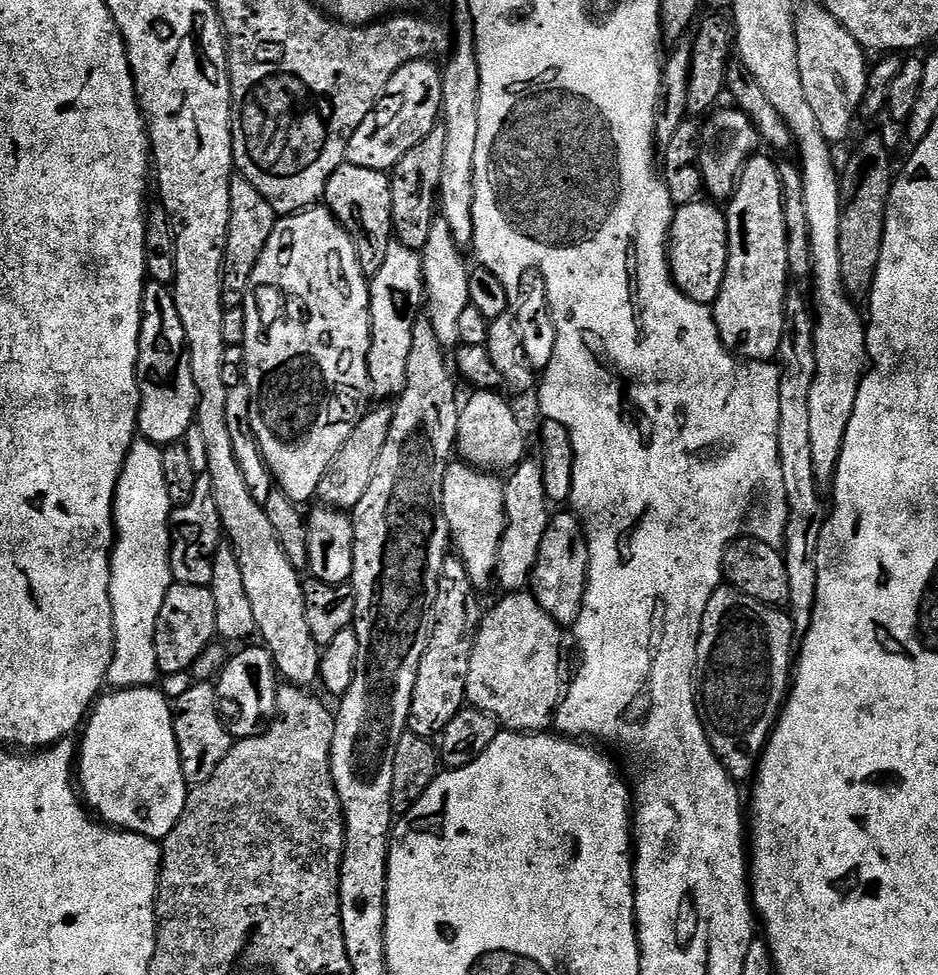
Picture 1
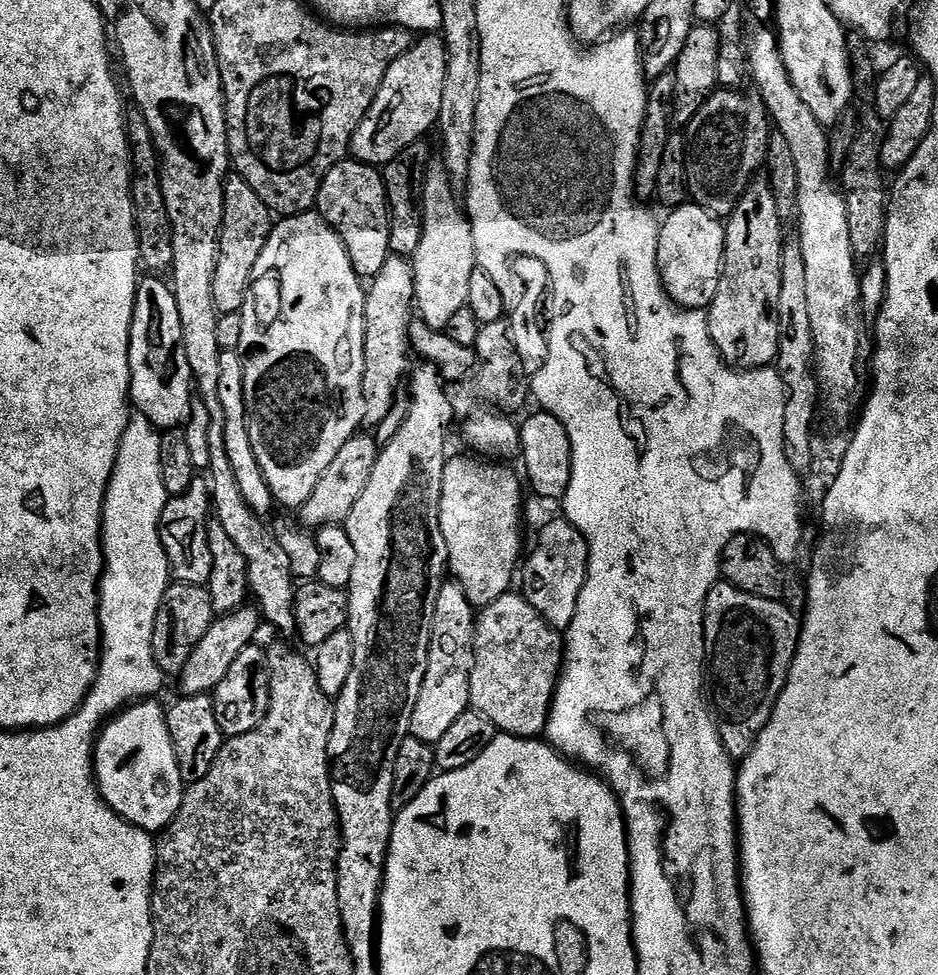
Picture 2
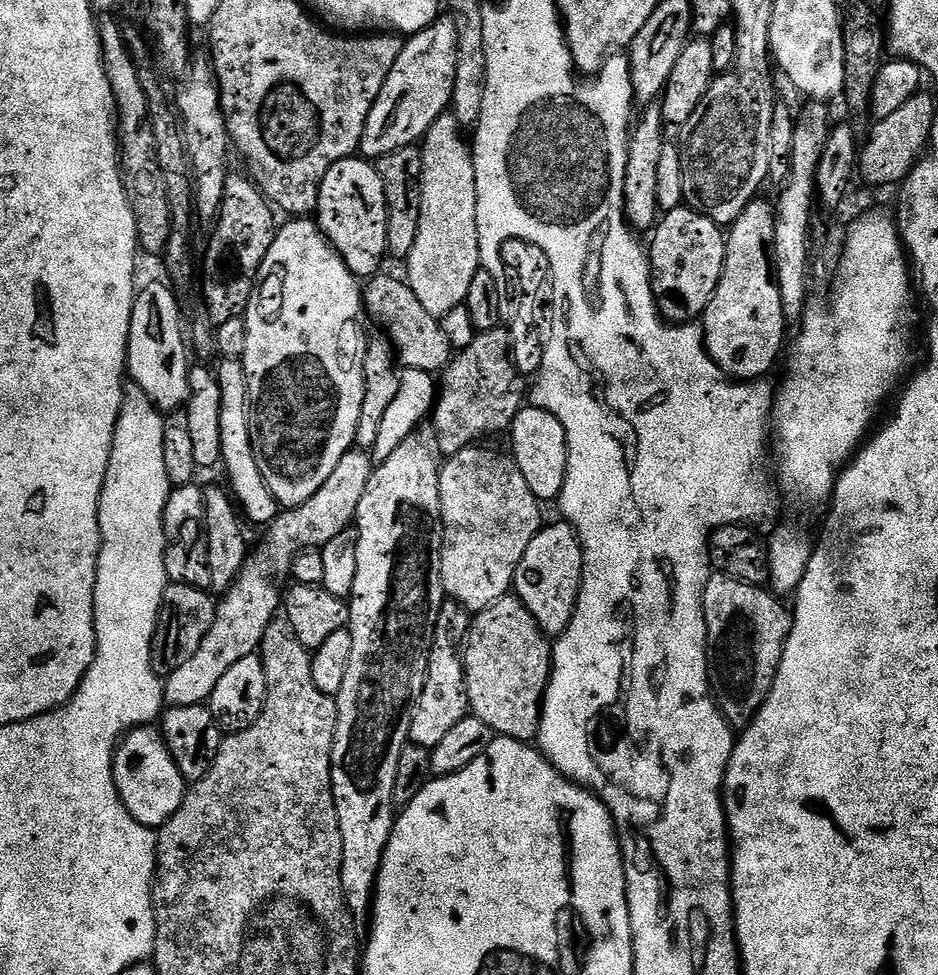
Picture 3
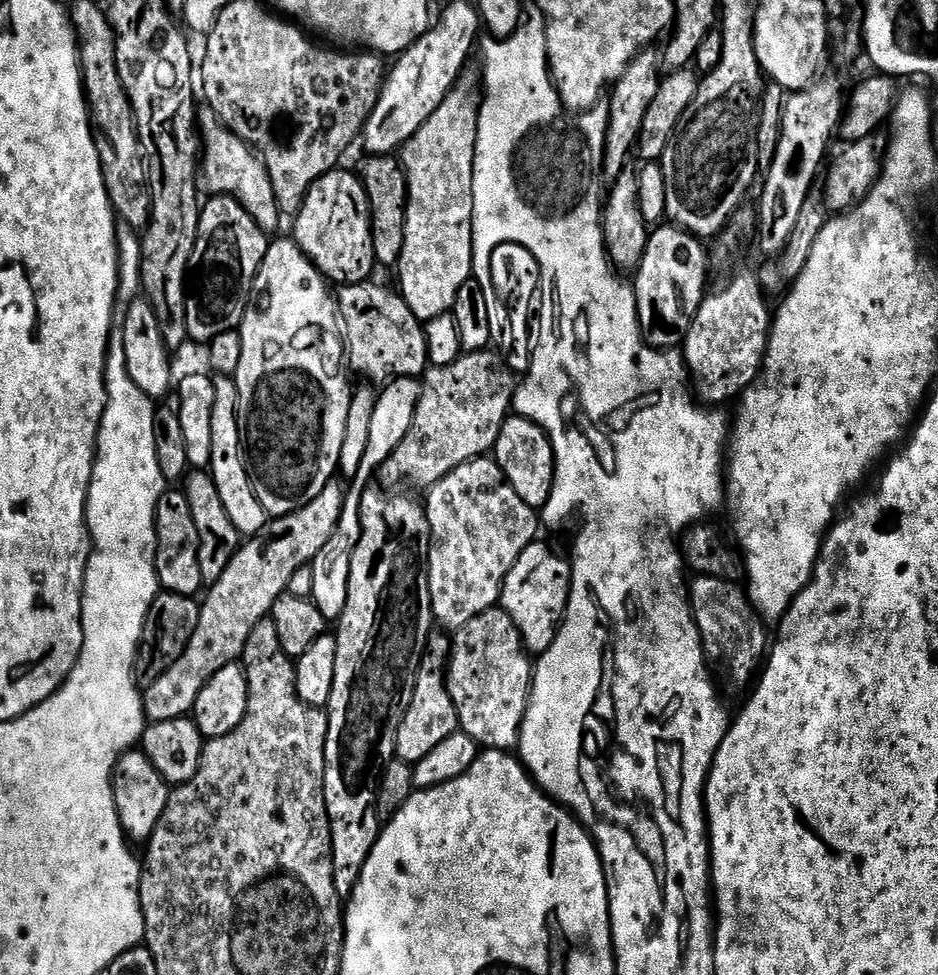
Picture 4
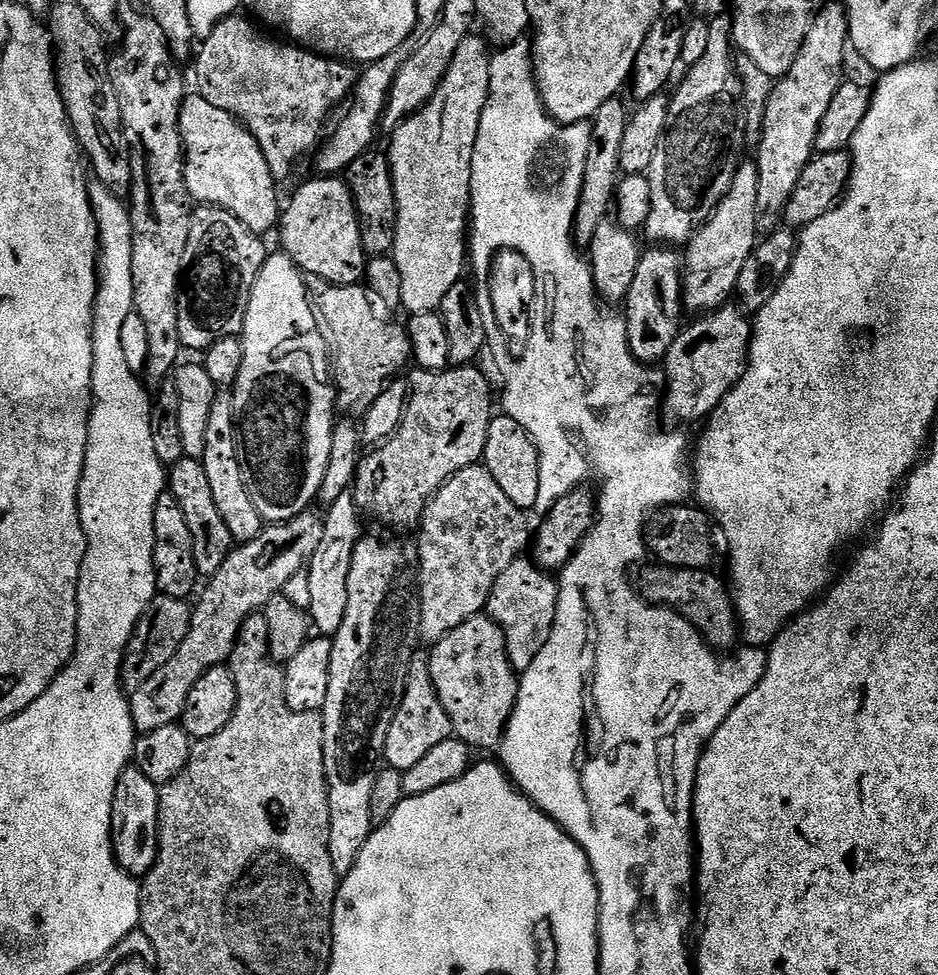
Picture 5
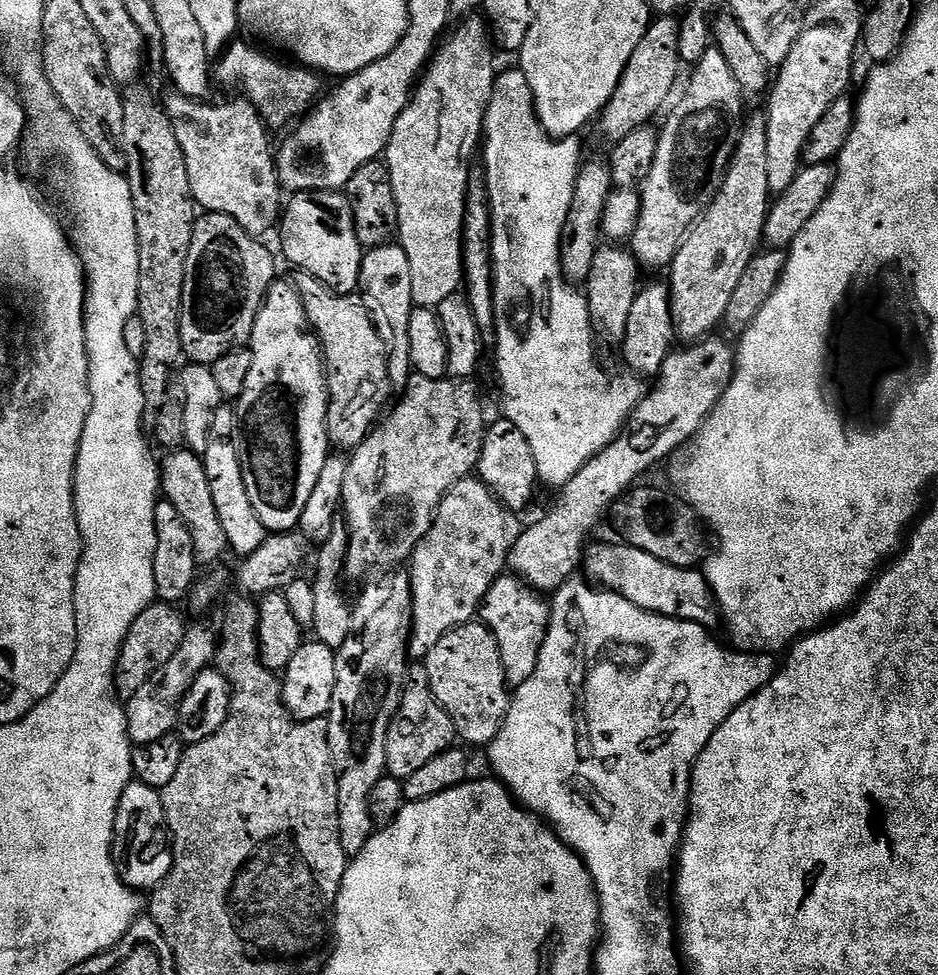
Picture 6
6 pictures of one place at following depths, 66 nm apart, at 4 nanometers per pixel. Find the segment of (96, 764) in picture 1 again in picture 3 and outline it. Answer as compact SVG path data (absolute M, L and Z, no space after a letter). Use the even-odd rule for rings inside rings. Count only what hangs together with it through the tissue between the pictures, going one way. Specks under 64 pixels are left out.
M129 731L115 749L112 762L113 785L120 797L120 803L129 814L140 814L143 808L167 813L174 804L174 799L172 800L168 792L185 787L184 776L180 773L183 771L172 760L163 739L156 737L155 740L148 732L136 731Z

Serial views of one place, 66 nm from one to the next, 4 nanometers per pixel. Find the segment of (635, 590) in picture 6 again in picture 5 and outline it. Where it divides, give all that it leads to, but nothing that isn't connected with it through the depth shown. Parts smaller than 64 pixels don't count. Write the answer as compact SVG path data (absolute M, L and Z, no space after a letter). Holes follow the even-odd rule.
M659 567L643 569L644 577L638 580L638 584L644 599L649 604L667 606L685 616L713 649L725 650L724 648L734 647L736 636L738 640L738 617L729 585L725 581L723 584L712 570Z

